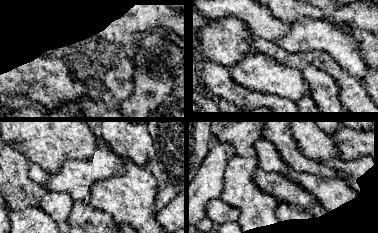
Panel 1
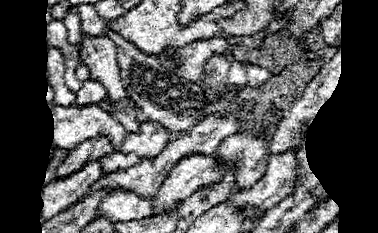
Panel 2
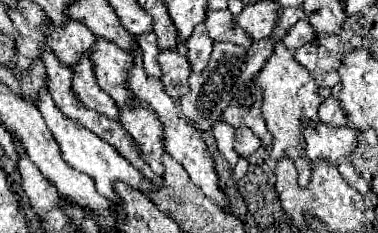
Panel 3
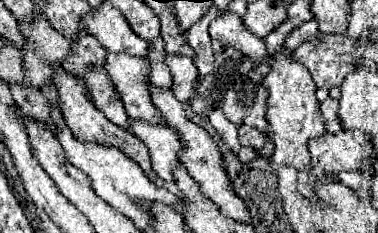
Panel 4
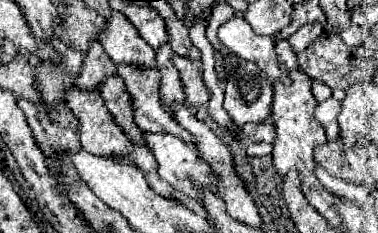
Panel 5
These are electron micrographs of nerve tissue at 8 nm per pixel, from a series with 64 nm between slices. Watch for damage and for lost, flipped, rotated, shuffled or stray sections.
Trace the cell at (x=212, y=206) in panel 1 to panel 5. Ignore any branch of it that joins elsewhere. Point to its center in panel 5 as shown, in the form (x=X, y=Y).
(x=237, y=35)

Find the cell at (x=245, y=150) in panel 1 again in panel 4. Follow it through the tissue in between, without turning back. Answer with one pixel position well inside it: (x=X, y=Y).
(x=184, y=73)

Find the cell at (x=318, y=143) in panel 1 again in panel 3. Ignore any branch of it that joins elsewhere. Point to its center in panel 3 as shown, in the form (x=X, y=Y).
(x=111, y=64)

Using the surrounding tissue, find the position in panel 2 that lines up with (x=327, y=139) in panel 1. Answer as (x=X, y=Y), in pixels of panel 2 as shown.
(x=100, y=228)

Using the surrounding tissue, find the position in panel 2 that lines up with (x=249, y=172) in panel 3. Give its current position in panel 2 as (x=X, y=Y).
(x=245, y=57)

